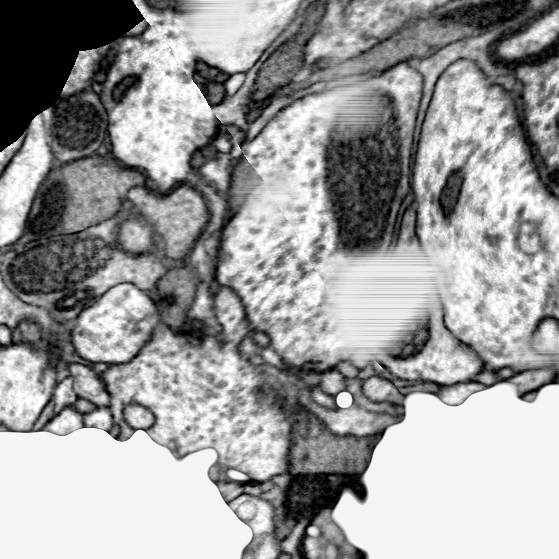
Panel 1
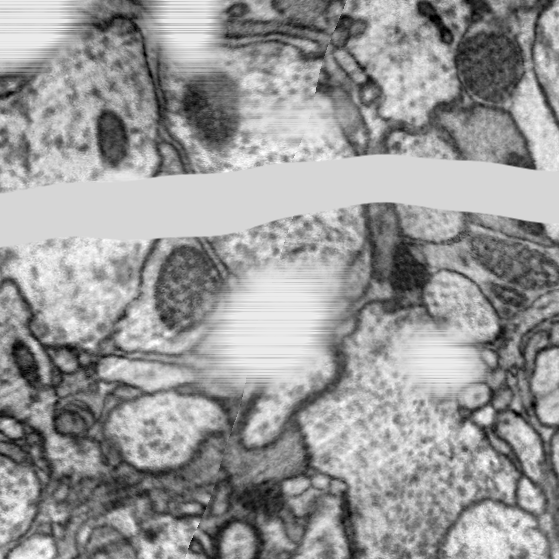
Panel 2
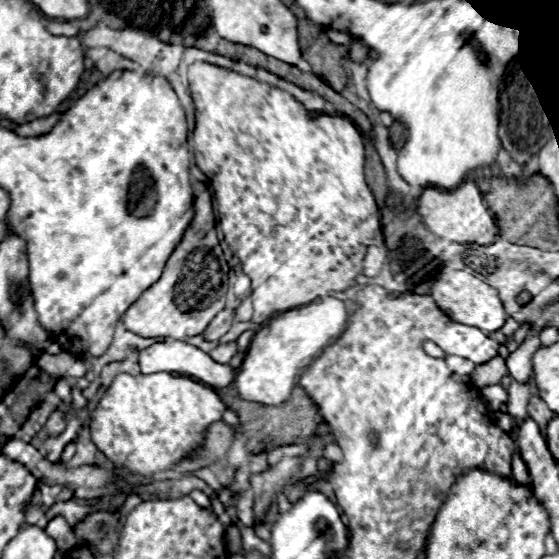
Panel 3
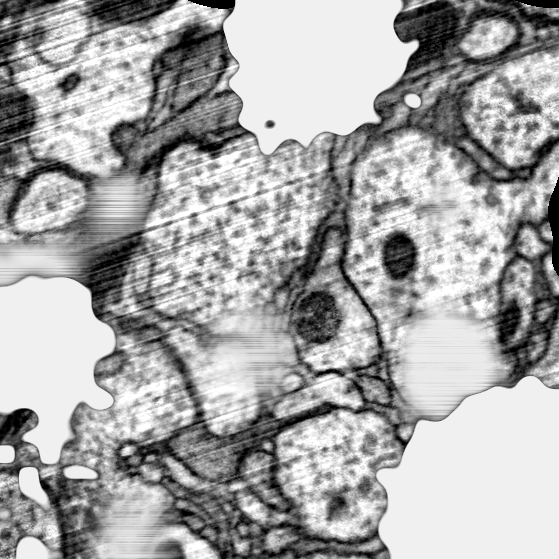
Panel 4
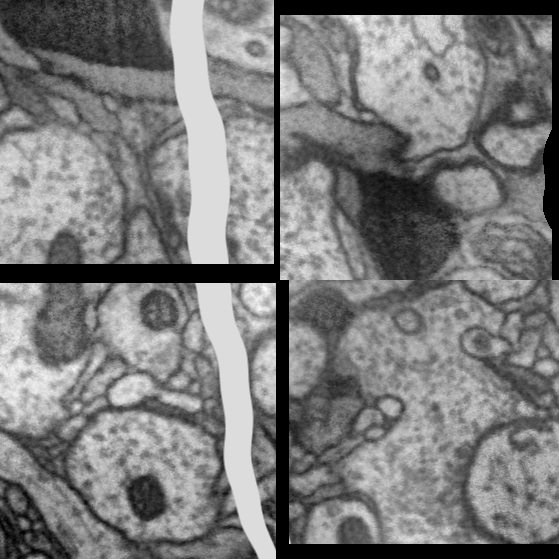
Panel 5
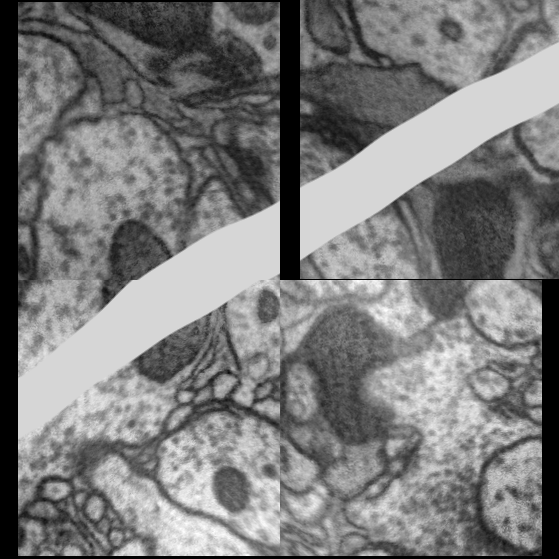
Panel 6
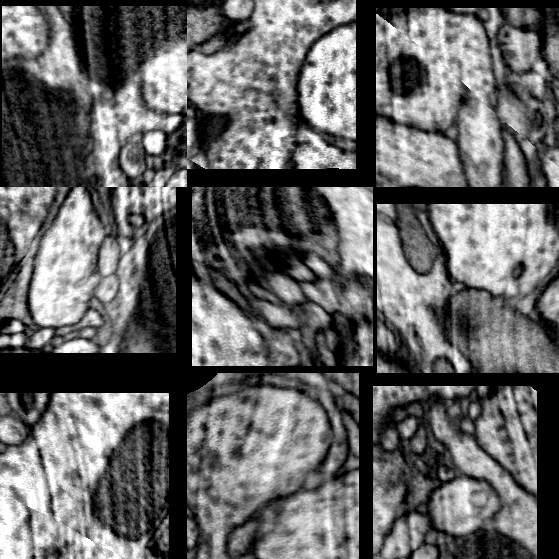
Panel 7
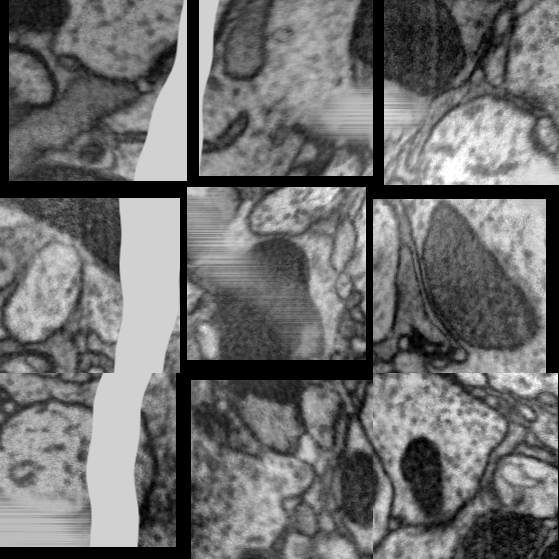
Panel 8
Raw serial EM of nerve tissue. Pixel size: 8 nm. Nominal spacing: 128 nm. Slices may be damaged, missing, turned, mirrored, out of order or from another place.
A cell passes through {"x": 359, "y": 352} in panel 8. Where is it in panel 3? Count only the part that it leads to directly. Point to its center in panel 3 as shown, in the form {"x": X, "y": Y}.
{"x": 183, "y": 359}

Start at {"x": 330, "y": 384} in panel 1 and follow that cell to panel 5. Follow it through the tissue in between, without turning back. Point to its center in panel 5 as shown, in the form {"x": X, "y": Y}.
{"x": 178, "y": 382}

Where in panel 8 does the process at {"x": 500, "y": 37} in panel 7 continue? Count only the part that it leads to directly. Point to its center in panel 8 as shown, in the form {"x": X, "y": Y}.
{"x": 320, "y": 405}

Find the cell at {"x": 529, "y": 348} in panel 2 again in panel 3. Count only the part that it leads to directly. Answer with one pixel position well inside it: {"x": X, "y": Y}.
{"x": 519, "y": 365}

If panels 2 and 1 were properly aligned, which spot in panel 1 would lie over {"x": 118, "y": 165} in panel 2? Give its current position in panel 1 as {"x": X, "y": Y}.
{"x": 446, "y": 244}

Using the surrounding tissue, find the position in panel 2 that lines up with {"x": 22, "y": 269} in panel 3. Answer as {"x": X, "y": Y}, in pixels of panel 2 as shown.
{"x": 9, "y": 298}

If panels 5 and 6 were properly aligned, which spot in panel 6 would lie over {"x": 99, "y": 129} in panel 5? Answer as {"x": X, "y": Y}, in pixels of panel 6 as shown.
{"x": 158, "y": 109}

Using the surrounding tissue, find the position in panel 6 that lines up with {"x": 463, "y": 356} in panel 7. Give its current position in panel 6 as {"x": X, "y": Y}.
{"x": 447, "y": 185}

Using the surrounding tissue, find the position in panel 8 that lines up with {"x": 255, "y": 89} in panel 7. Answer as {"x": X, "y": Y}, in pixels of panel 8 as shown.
{"x": 211, "y": 500}

